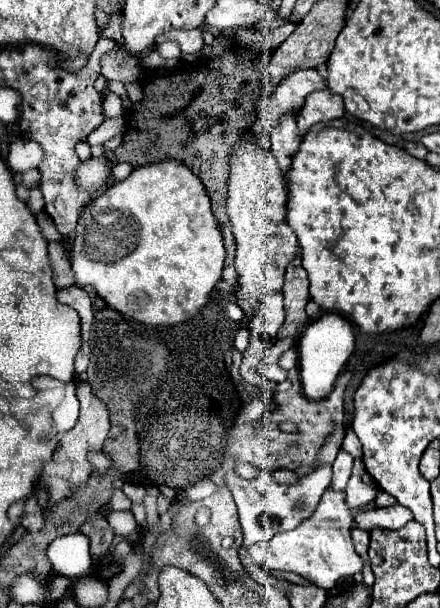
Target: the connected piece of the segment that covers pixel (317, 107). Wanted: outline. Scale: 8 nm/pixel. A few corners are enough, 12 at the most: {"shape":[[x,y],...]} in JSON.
{"shape":[[329,88],[311,92],[297,116],[303,134],[311,124],[345,114],[343,98]]}

